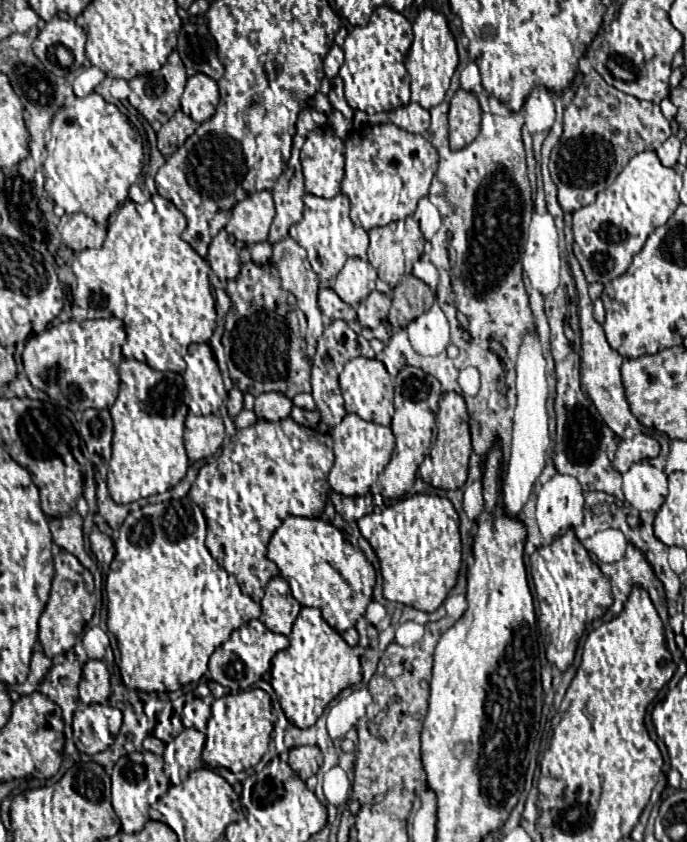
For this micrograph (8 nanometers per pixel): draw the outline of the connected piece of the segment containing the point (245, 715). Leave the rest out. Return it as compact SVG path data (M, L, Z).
M250 689L250 691L240 691L240 693L236 693L236 695L224 695L224 697L220 697L220 699L214 699L214 703L212 703L212 709L214 709L214 711L212 711L212 723L210 723L210 729L212 729L212 725L218 725L218 733L216 733L216 735L212 735L212 739L216 739L216 745L214 745L212 749L206 749L206 743L205 743L205 747L202 753L202 759L204 763L212 768L224 767L226 769L229 769L232 773L240 773L240 771L244 771L244 769L248 769L248 767L254 767L254 765L256 765L256 763L258 763L258 761L262 759L262 755L264 755L264 753L268 751L268 743L270 743L270 733L272 733L272 727L274 727L274 715L272 715L272 705L270 705L270 697L268 697L268 693L266 693L266 691L262 691L262 689Z

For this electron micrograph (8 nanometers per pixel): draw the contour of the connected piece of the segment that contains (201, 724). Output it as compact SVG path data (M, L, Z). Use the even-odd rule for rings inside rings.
M195 697L185 704L181 720L185 728L192 728L205 733L207 721L211 715L211 707L204 703L201 698Z

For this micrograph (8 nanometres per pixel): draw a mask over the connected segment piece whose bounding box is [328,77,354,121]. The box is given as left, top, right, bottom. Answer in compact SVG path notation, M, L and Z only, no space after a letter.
M334 77L334 79L332 79L328 99L330 99L330 103L332 103L332 107L334 107L336 111L340 111L348 121L352 121L354 109L352 109L352 107L346 103L346 99L344 99L344 87L342 87L342 79L340 79L340 77Z

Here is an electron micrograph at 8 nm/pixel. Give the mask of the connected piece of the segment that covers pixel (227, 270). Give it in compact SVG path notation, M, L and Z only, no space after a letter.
M222 229L218 231L218 235L212 239L210 247L208 247L208 255L206 261L210 263L214 275L220 281L228 281L234 279L240 273L240 259L238 259L238 251L236 247L230 243L228 233Z

